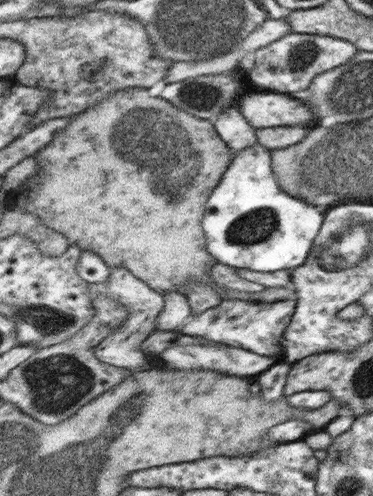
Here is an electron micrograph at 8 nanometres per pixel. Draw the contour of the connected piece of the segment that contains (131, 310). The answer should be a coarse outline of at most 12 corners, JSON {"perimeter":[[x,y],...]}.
{"perimeter":[[109,267],[89,283],[93,299],[116,300],[128,318],[96,348],[101,362],[150,370],[142,343],[165,299],[135,270]]}

